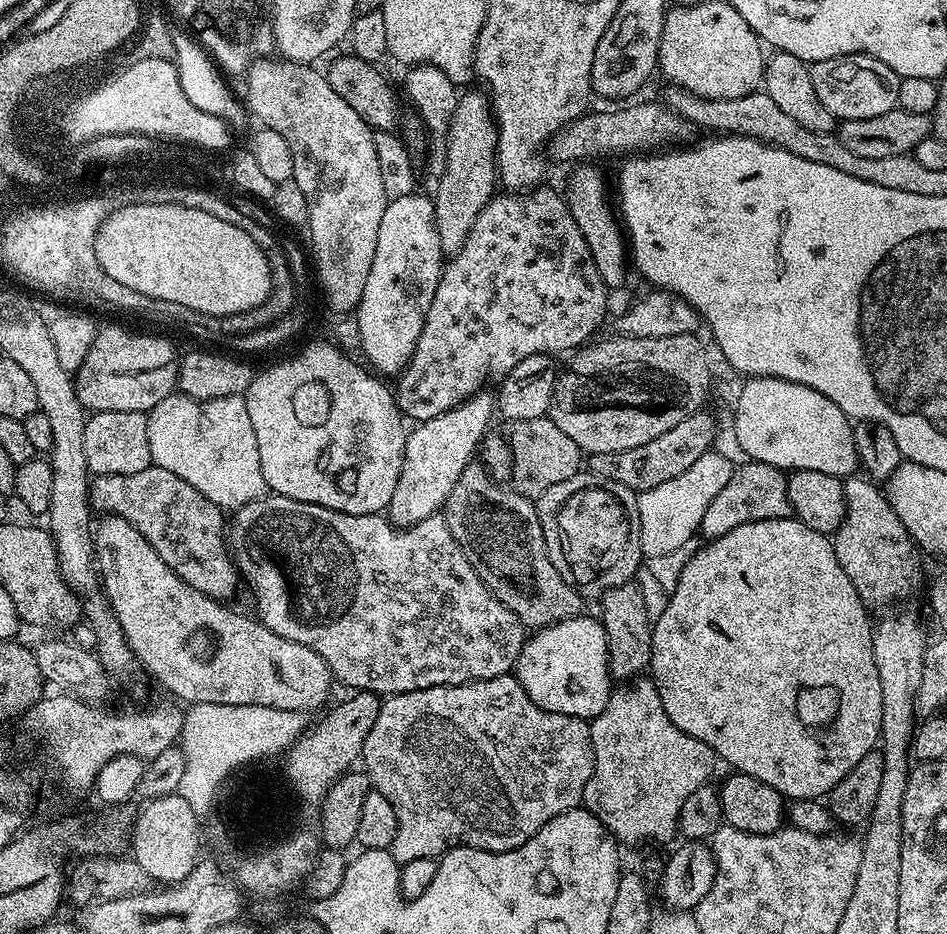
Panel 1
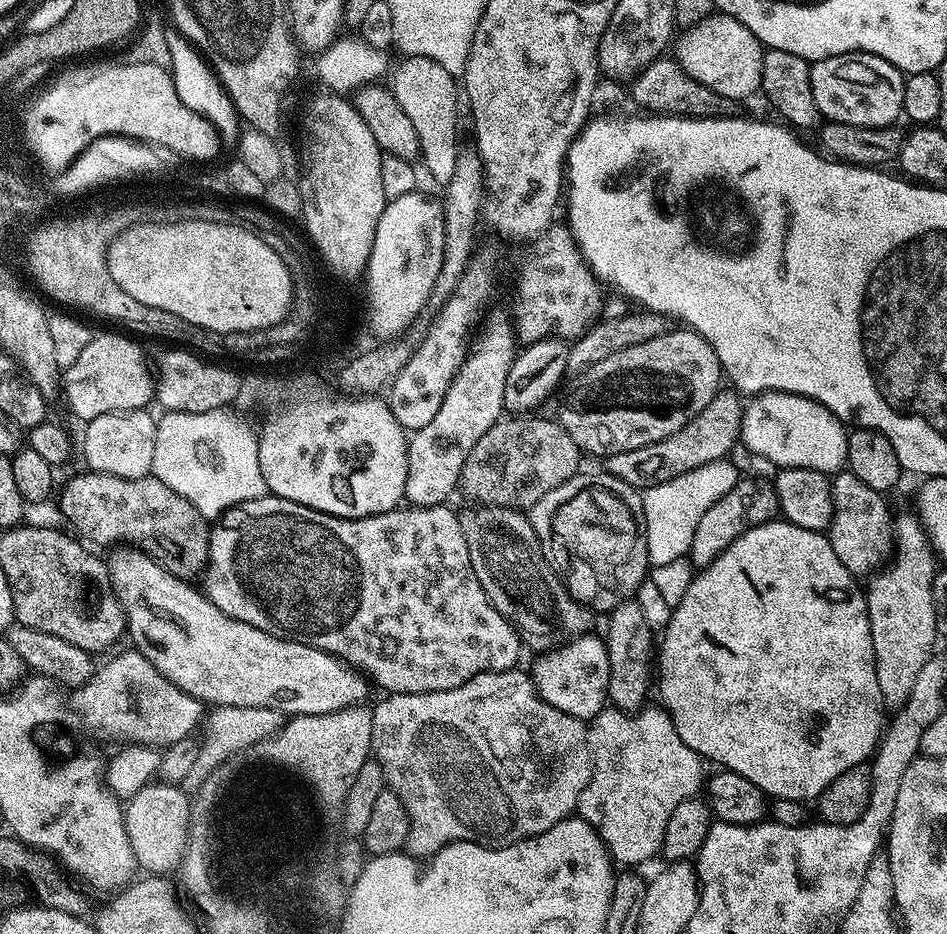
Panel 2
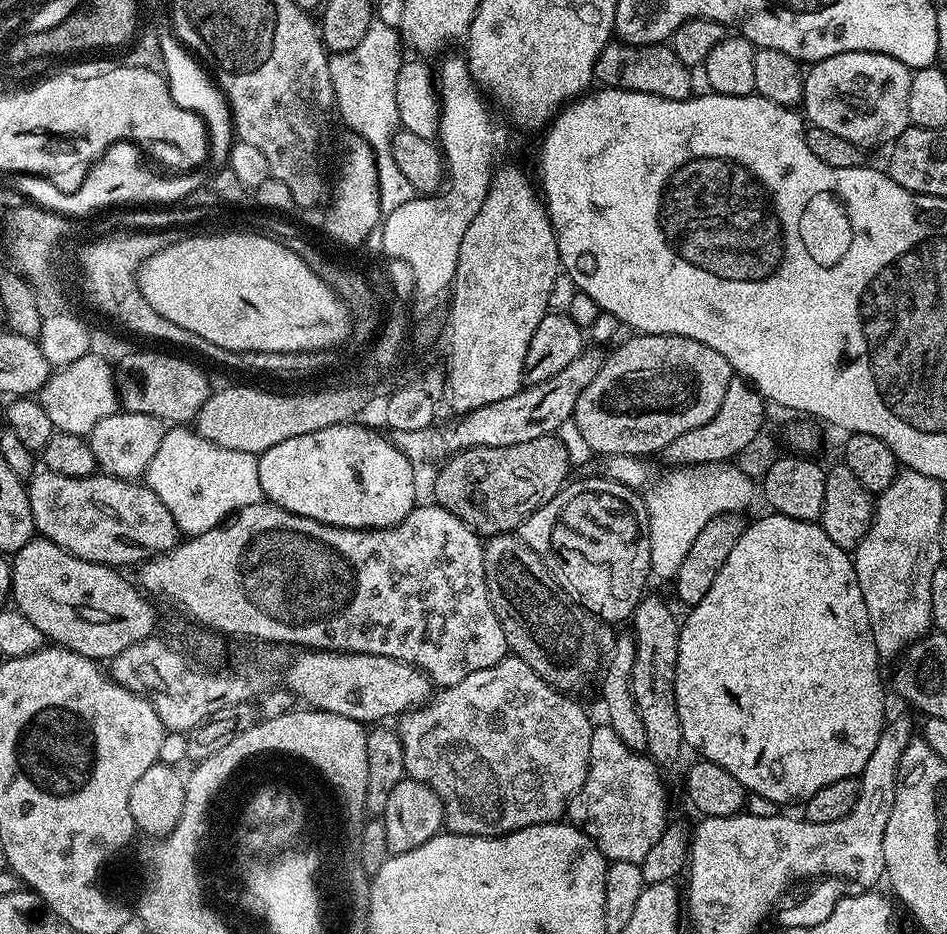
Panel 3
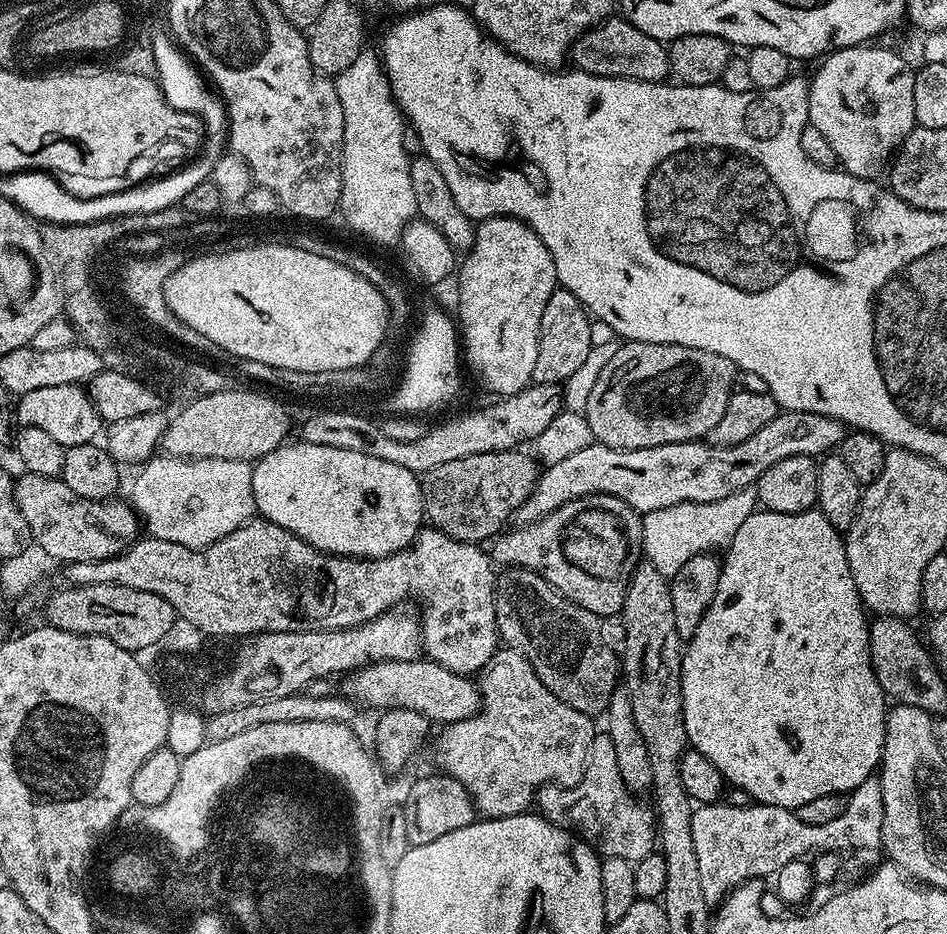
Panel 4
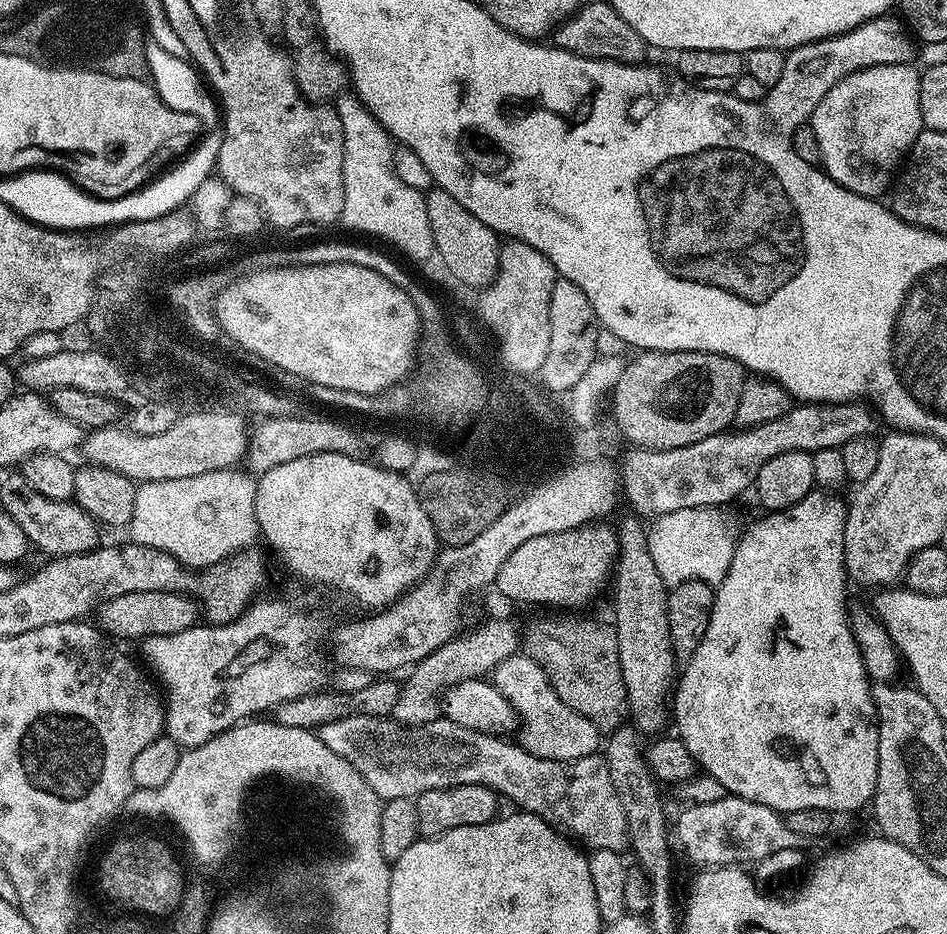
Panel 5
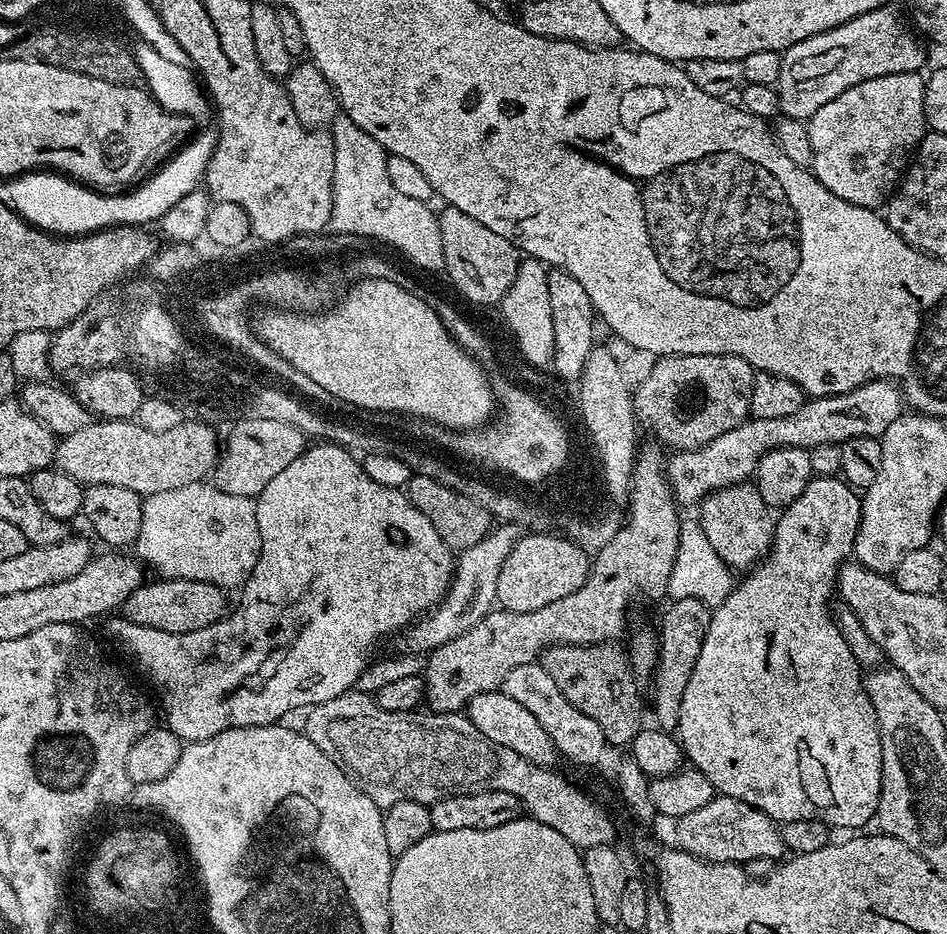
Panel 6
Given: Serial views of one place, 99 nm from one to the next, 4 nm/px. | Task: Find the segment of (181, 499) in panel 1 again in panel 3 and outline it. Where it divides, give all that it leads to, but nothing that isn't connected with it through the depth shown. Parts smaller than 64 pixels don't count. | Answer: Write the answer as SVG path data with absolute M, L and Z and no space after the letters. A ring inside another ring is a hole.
M40 470L26 487L37 533L86 562L139 566L181 543L182 533L170 510L143 483L103 474L66 478Z

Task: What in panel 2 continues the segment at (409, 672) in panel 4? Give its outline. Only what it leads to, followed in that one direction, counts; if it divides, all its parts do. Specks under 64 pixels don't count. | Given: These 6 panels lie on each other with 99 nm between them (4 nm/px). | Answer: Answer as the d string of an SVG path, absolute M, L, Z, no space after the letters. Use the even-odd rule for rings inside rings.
M120 546L115 549L116 552L112 557L107 557L108 573L112 582L112 589L118 598L118 602L124 611L126 632L134 643L135 651L140 652L145 658L153 664L153 666L163 674L166 678L170 678L170 682L174 682L182 691L195 697L196 700L203 702L208 706L223 706L226 708L268 708L277 714L283 714L285 717L293 716L309 716L310 714L330 714L337 712L343 708L354 708L365 703L364 700L368 696L368 684L365 673L358 668L352 667L344 660L339 660L336 656L332 656L328 652L318 650L314 646L306 646L299 644L296 640L283 640L274 634L270 634L266 630L258 630L258 626L250 626L246 622L238 622L238 618L222 614L222 610L218 610L218 606L214 606L214 602L210 602L207 596L199 587L191 588L187 579L175 576L173 572L167 572L165 568L157 562L151 560L144 552L137 551L136 548Z

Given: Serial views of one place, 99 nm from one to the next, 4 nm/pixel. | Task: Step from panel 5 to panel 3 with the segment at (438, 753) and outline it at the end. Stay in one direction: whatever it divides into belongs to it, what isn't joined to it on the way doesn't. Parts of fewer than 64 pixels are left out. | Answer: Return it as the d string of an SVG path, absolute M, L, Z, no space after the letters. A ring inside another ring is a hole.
M596 726L592 729L590 738L590 766L586 774L586 782L578 794L568 803L567 819L576 828L582 829L586 835L598 846L605 860L611 862L634 862L639 864L646 853L662 838L664 829L670 823L668 817L668 792L664 789L664 780L660 777L661 769L655 760L647 754L633 752L614 734L614 730L607 726Z

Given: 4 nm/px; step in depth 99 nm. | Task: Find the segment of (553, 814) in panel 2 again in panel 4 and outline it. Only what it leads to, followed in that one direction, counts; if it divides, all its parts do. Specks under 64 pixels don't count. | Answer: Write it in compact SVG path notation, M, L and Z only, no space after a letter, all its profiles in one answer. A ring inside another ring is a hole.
M504 646L492 655L484 671L479 673L480 708L470 718L443 725L436 740L436 760L441 773L453 776L470 794L481 817L497 820L522 816L533 807L541 788L559 786L573 788L583 778L588 765L590 742L598 735L593 717L566 706L562 698L554 698L538 678L534 666L522 654Z

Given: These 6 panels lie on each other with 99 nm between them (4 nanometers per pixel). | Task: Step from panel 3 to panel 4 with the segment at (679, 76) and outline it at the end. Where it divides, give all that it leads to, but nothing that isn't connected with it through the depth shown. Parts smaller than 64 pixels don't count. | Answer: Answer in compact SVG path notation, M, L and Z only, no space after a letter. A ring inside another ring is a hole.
M609 18L596 25L591 32L583 32L572 44L570 60L579 71L593 72L606 78L630 78L642 82L667 81L670 76L668 50L661 41L642 34L623 18Z

